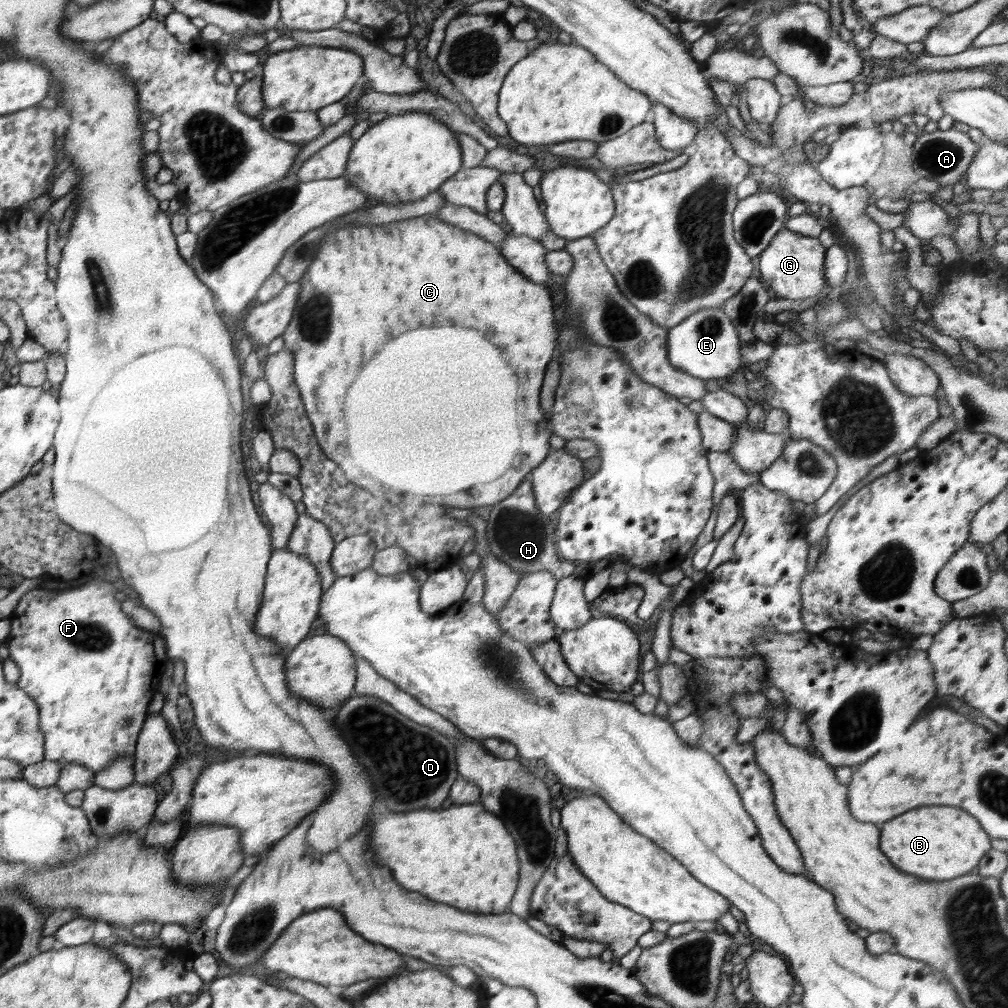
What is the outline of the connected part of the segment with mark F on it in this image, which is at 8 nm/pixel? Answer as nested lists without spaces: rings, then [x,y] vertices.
[[[90,582],[90,584],[78,584],[64,589],[50,586],[49,588],[38,587],[31,590],[20,598],[20,602],[16,605],[14,612],[9,614],[10,633],[4,642],[8,644],[9,657],[18,665],[20,678],[17,685],[28,693],[29,697],[36,698],[36,704],[40,704],[40,729],[48,732],[48,760],[57,760],[64,764],[68,762],[77,762],[86,768],[92,769],[95,773],[104,770],[113,760],[119,756],[133,756],[137,740],[142,730],[144,721],[146,720],[146,710],[148,710],[148,702],[152,700],[152,696],[160,691],[163,686],[163,677],[171,669],[171,662],[166,654],[164,639],[152,631],[144,632],[140,630],[140,640],[138,640],[138,628],[132,624],[132,620],[120,610],[120,603],[116,598],[116,588],[110,586],[108,582]]]

